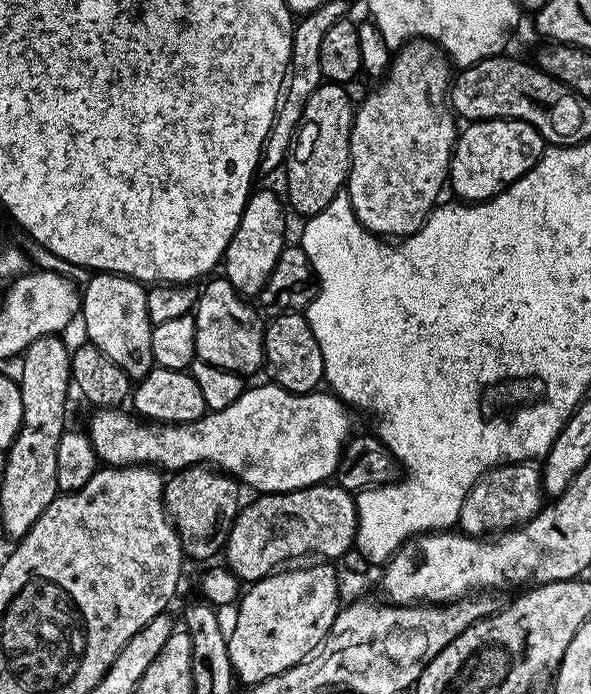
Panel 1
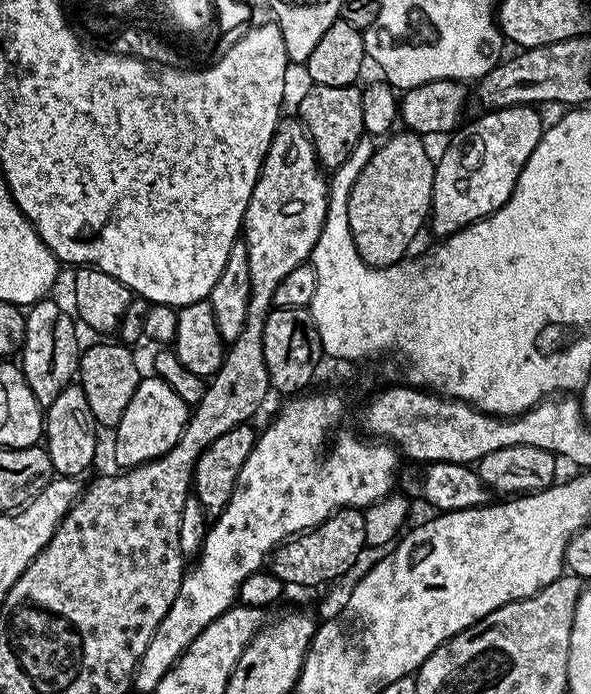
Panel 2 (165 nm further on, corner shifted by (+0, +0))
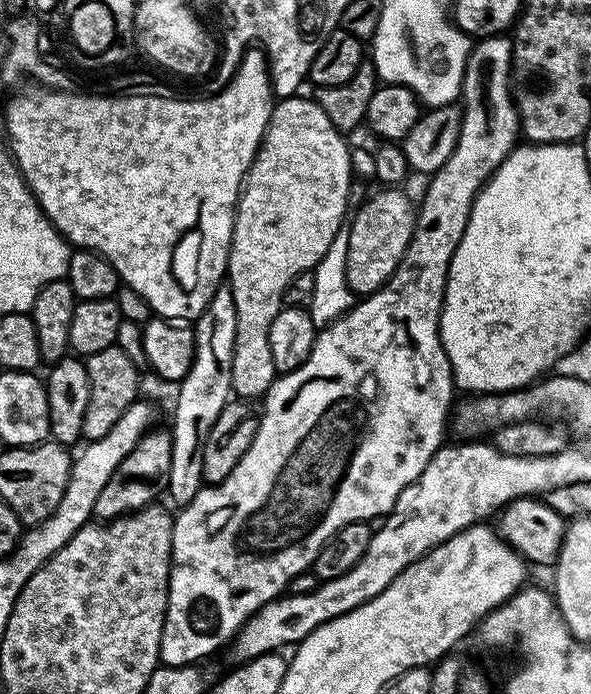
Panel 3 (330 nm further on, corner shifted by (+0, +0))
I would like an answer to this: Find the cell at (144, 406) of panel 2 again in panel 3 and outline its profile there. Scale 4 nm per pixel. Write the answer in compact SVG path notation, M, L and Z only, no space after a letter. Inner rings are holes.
M149 430L143 438L134 446L134 450L126 456L114 470L110 482L98 494L98 502L94 502L93 517L97 521L107 522L117 520L120 516L127 516L129 512L137 512L147 508L149 504L159 501L162 493L167 489L170 478L170 458L172 457L172 433L156 432Z

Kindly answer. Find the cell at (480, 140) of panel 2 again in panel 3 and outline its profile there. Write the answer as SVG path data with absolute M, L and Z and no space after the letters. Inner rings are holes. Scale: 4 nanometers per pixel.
M501 34L498 36L485 36L477 39L472 45L472 52L468 55L468 61L464 64L462 79L464 79L464 100L462 99L462 111L464 117L460 123L458 142L454 146L454 154L446 158L439 170L431 173L428 189L424 192L424 201L419 201L416 213L416 229L412 231L410 246L402 258L402 262L396 268L395 274L388 279L387 285L365 296L359 302L353 303L352 307L340 317L333 320L317 335L314 346L310 350L310 358L298 366L298 370L285 372L277 375L274 383L268 388L263 397L262 415L258 434L254 442L250 442L250 450L242 454L242 462L234 466L230 478L226 478L221 484L210 484L201 488L200 493L186 505L183 505L175 513L172 522L172 573L168 579L168 609L164 619L164 629L160 639L161 661L175 668L181 668L183 664L194 664L203 661L203 656L216 652L220 647L227 645L229 641L239 632L252 615L271 600L278 600L285 595L288 583L304 572L309 571L315 565L318 554L328 545L328 539L342 526L347 524L358 524L361 522L372 522L377 518L383 518L391 512L395 506L396 499L410 486L426 469L431 456L445 443L444 428L450 424L450 409L453 407L452 392L454 393L454 381L452 379L452 367L448 361L446 350L440 341L440 310L444 307L444 287L448 285L448 267L454 258L454 250L458 250L458 242L462 242L462 234L468 225L468 219L472 213L472 207L476 201L476 195L484 186L484 181L489 180L502 166L504 159L511 154L512 149L517 147L521 139L520 115L516 113L516 102L512 98L510 77L512 74L512 36Z

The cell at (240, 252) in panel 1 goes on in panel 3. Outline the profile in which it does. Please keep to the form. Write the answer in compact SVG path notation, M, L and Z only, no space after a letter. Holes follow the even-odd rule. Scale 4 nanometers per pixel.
M226 286L216 289L204 313L194 321L196 349L192 368L184 380L179 381L176 392L176 409L172 412L172 457L170 458L170 478L166 489L172 495L176 506L191 502L205 487L202 474L202 450L210 435L210 426L218 422L222 406L226 406L232 390L232 367L234 366L234 338L236 337L236 315L234 314L234 294Z

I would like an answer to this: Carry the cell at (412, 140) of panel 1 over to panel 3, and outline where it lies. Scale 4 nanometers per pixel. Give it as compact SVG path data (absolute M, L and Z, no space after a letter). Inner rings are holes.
M384 186L379 189L351 217L346 228L344 245L344 281L357 297L372 295L387 285L388 279L396 272L406 250L410 246L412 231L416 229L414 200L399 187Z

